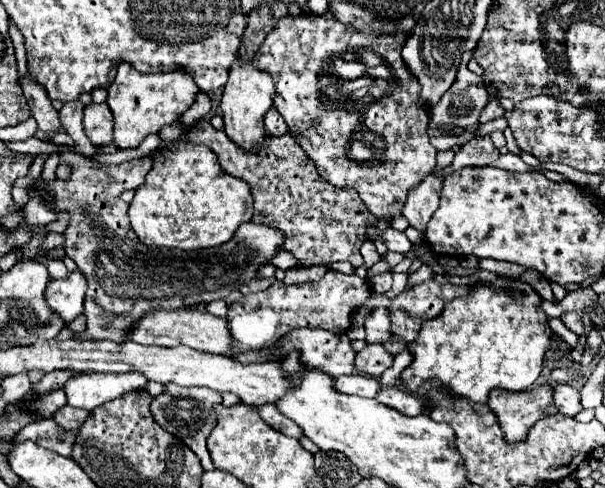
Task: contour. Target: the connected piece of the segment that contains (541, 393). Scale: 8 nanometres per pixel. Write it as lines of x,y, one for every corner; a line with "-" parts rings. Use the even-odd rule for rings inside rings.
549,383
521,393
493,389
493,393
489,393
487,405
497,415
499,425
505,433
505,441
509,443
525,441
527,431
539,419
557,413
553,405
553,387

